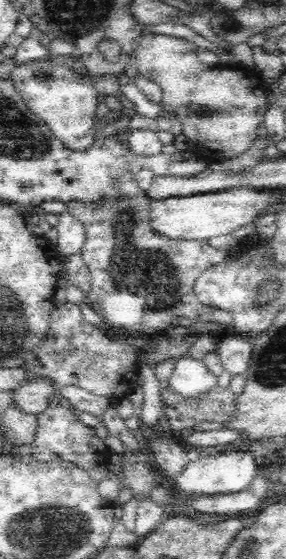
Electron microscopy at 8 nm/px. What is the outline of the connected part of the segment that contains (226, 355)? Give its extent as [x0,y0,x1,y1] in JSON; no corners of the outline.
[214,332,252,377]

